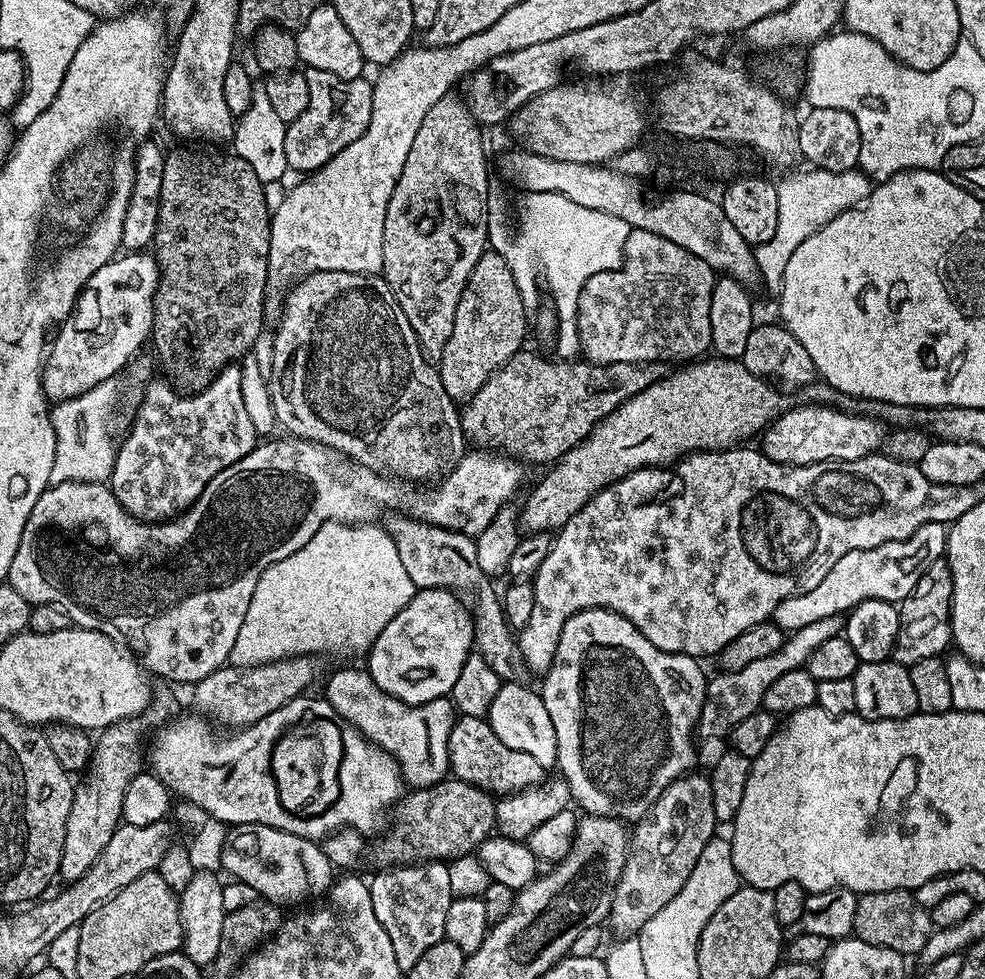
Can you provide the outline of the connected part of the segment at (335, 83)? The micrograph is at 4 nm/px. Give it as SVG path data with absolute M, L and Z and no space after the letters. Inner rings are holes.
M308 68L304 77L310 100L306 102L306 110L302 110L302 114L286 126L284 149L286 162L293 173L311 174L330 162L330 158L346 150L350 142L358 142L358 138L366 134L366 126L370 126L372 85L364 78L347 80L313 68Z

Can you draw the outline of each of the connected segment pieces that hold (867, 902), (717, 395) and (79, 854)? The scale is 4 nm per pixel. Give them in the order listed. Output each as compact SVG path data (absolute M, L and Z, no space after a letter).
M906 889L884 890L882 893L866 893L856 902L854 910L855 939L870 942L905 954L918 954L934 930L932 913L918 903L915 895Z
M700 358L695 362L685 363L683 366L677 367L680 368L677 372L669 371L662 379L655 380L650 386L646 386L646 390L634 394L634 398L622 402L622 406L618 406L618 410L614 410L606 418L602 418L598 421L594 426L594 430L589 433L580 444L573 446L565 456L551 465L551 467L545 471L548 473L533 486L532 493L524 500L524 509L521 507L518 512L519 523L522 525L523 531L528 534L535 534L538 532L549 533L551 530L558 530L566 521L570 518L574 518L574 514L590 500L595 492L602 491L608 484L612 484L616 480L621 480L621 478L630 475L632 472L636 472L639 468L662 468L671 466L675 464L677 460L693 452L718 452L725 448L739 445L741 442L747 441L744 440L747 436L754 435L753 437L755 437L758 433L761 433L781 412L785 411L786 403L784 404L784 396L779 392L781 389L777 387L775 383L769 382L765 377L754 374L750 370L746 370L746 366L740 360L726 360L723 358L708 359L709 358Z
M157 691L155 695L153 695L152 703L148 705L148 708L144 713L142 713L141 716L134 716L131 720L123 720L117 724L112 724L108 728L103 729L103 731L101 731L99 735L95 737L94 747L92 750L92 763L88 765L86 771L83 773L82 779L84 779L84 781L82 781L81 784L79 781L79 783L75 785L74 791L72 793L72 801L70 802L70 815L66 818L66 838L62 842L62 862L60 863L60 871L58 873L59 879L61 881L64 879L64 882L73 882L82 878L82 876L86 874L86 870L90 870L90 866L94 866L94 862L98 862L98 854L102 854L102 850L106 850L106 845L109 844L110 838L114 838L116 829L119 828L122 823L122 798L126 794L126 786L130 786L132 779L137 776L138 773L145 771L146 768L146 760L142 755L142 748L140 752L140 743L143 742L144 735L146 735L145 740L149 735L148 728L152 728L151 730L156 730L169 723L169 721L173 719L174 713L172 713L172 711L174 711L175 708L176 704L174 701L172 701L172 696L170 693Z

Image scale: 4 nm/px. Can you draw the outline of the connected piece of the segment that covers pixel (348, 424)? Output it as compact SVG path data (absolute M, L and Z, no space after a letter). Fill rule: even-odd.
M312 272L308 276L301 276L287 289L278 319L280 325L276 328L276 336L271 337L272 371L267 373L266 380L268 392L272 395L272 412L276 415L277 422L288 431L285 433L301 440L314 440L317 444L326 444L336 452L345 453L349 460L355 460L363 468L373 468L378 473L391 474L408 482L435 481L463 458L466 441L460 425L457 401L452 400L450 394L446 394L446 386L442 386L437 365L420 349L418 338L410 322L406 322L406 314L402 314L402 306L398 306L383 275L366 272Z

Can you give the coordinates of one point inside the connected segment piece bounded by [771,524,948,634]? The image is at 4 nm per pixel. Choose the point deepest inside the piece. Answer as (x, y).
(889, 572)

